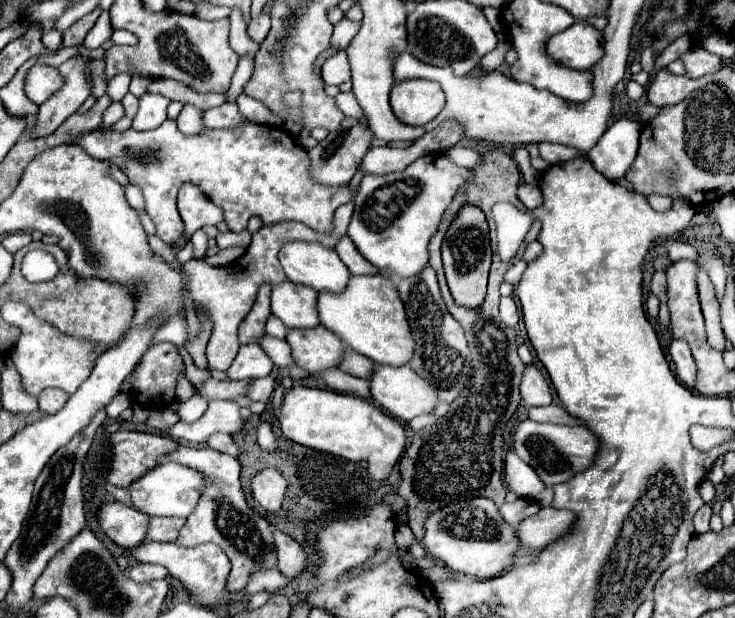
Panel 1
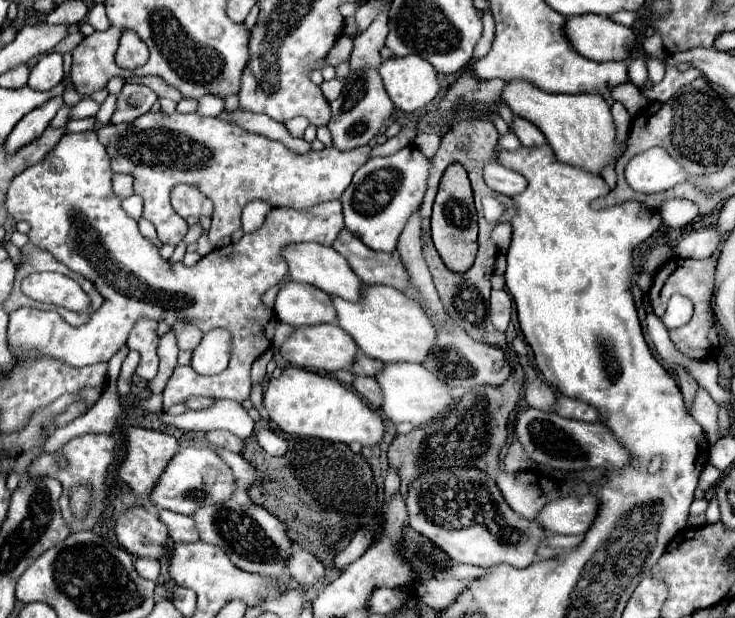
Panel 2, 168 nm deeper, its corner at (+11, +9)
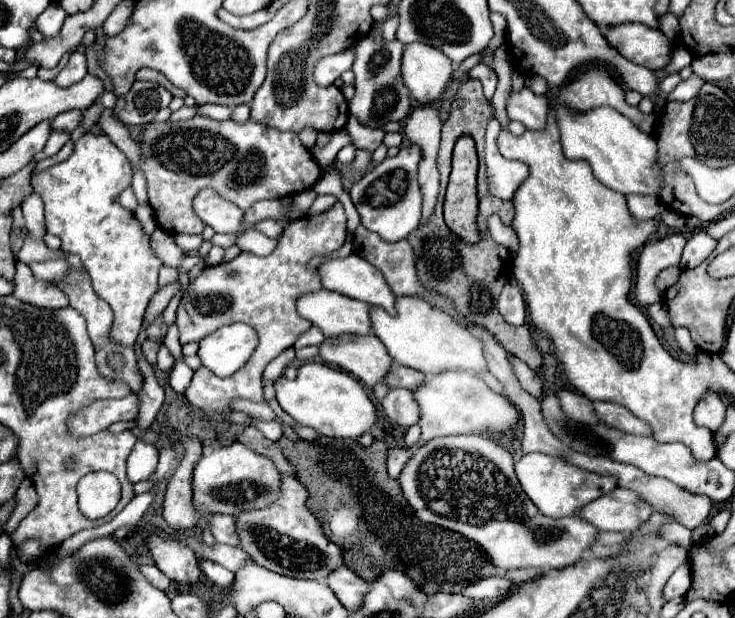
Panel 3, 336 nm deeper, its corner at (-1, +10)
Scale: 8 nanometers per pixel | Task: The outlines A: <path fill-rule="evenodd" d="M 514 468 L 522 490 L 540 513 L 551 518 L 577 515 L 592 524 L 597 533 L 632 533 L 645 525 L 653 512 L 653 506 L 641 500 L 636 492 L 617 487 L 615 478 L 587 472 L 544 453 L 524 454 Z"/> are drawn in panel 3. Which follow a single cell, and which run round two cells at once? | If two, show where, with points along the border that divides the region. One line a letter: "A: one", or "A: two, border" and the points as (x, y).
A: two, border (617, 487), (586, 503), (577, 512), (577, 515)

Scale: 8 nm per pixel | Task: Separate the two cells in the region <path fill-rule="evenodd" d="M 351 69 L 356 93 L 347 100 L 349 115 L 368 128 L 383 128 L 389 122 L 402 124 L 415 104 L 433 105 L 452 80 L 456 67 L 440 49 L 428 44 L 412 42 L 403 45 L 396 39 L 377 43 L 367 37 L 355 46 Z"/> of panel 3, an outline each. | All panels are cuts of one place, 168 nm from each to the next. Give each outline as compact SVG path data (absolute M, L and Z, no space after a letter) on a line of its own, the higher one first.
M370 37L361 40L355 46L355 59L352 65L354 74L354 97L347 100L349 115L368 128L383 128L386 123L403 123L411 110L414 102L410 97L401 77L401 58L404 45L394 39L391 42L372 41Z
M418 42L404 45L401 77L416 106L433 105L452 80L455 69L440 49Z

